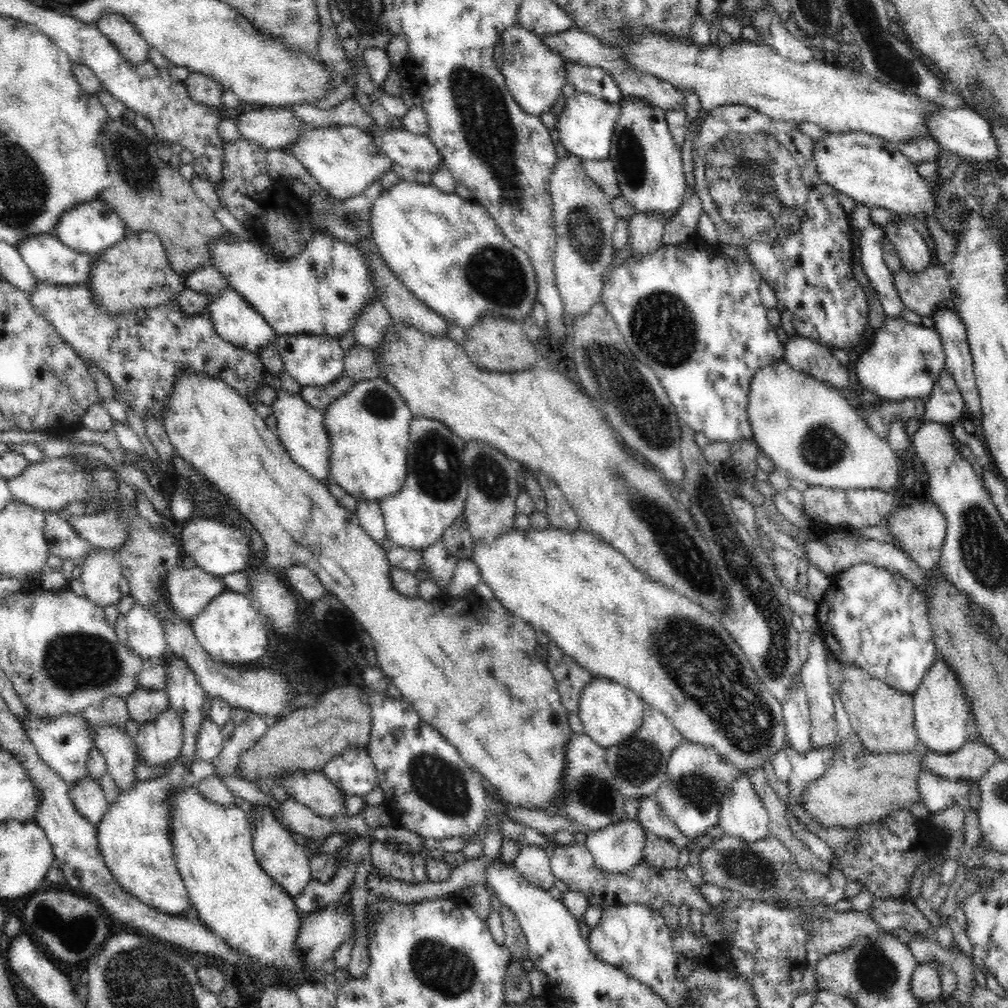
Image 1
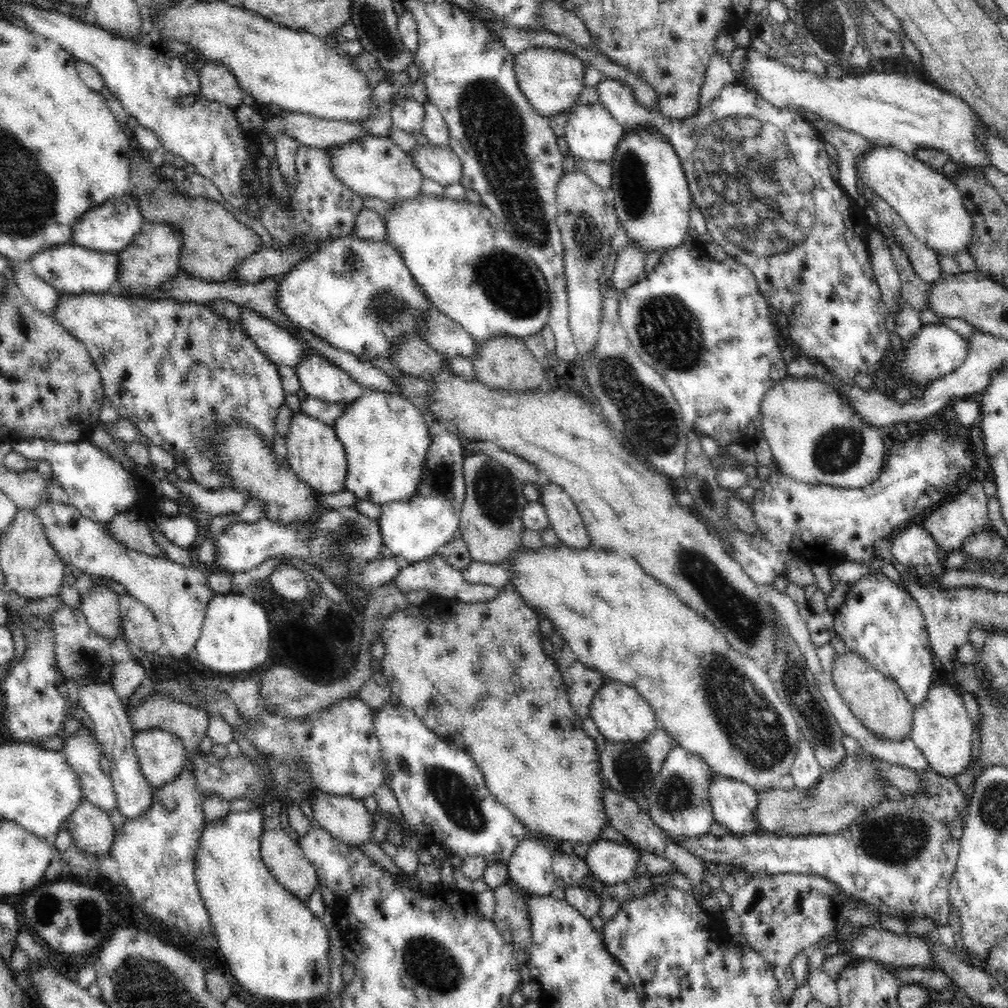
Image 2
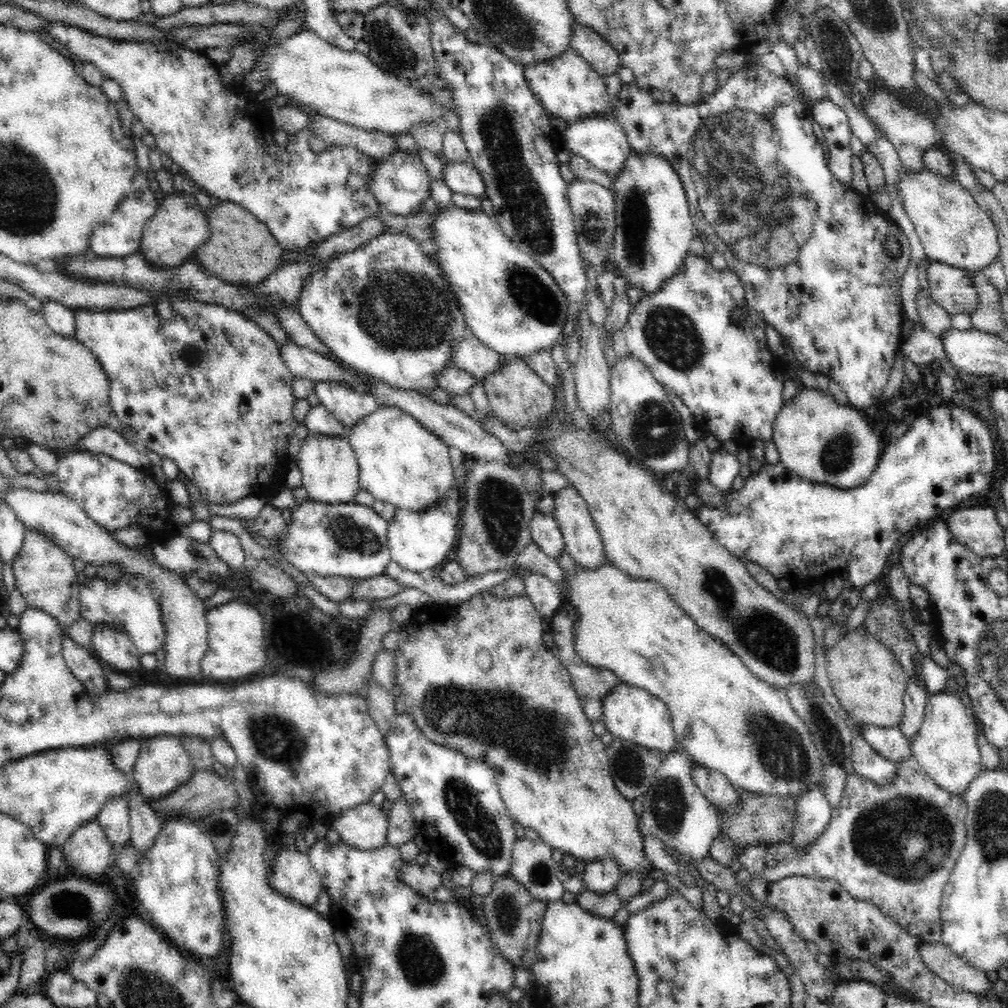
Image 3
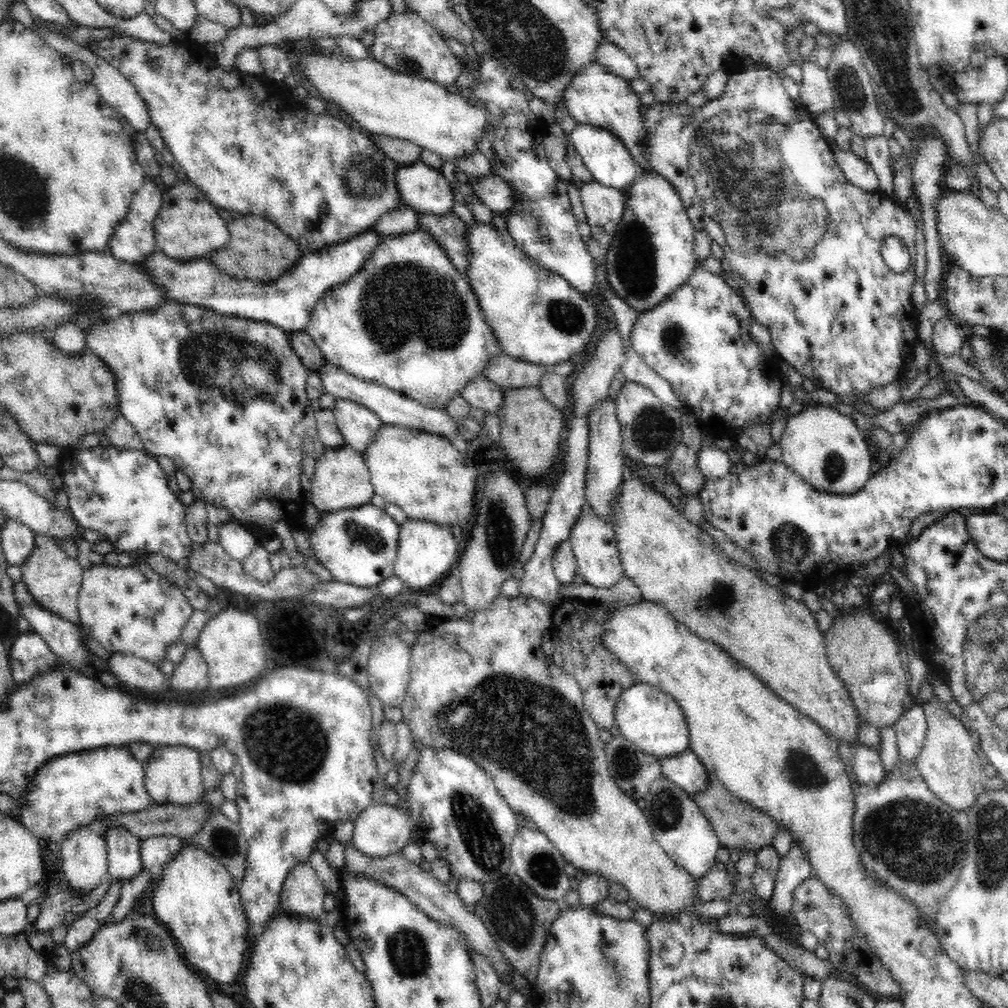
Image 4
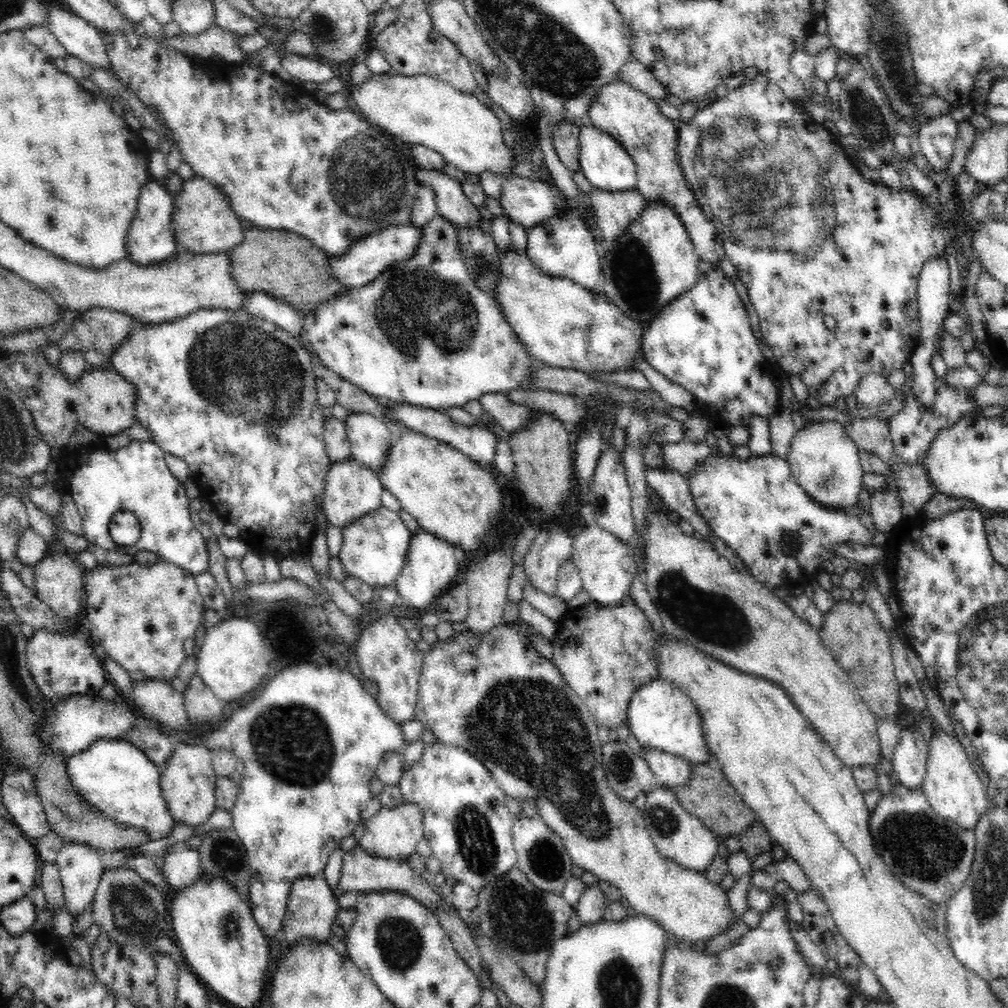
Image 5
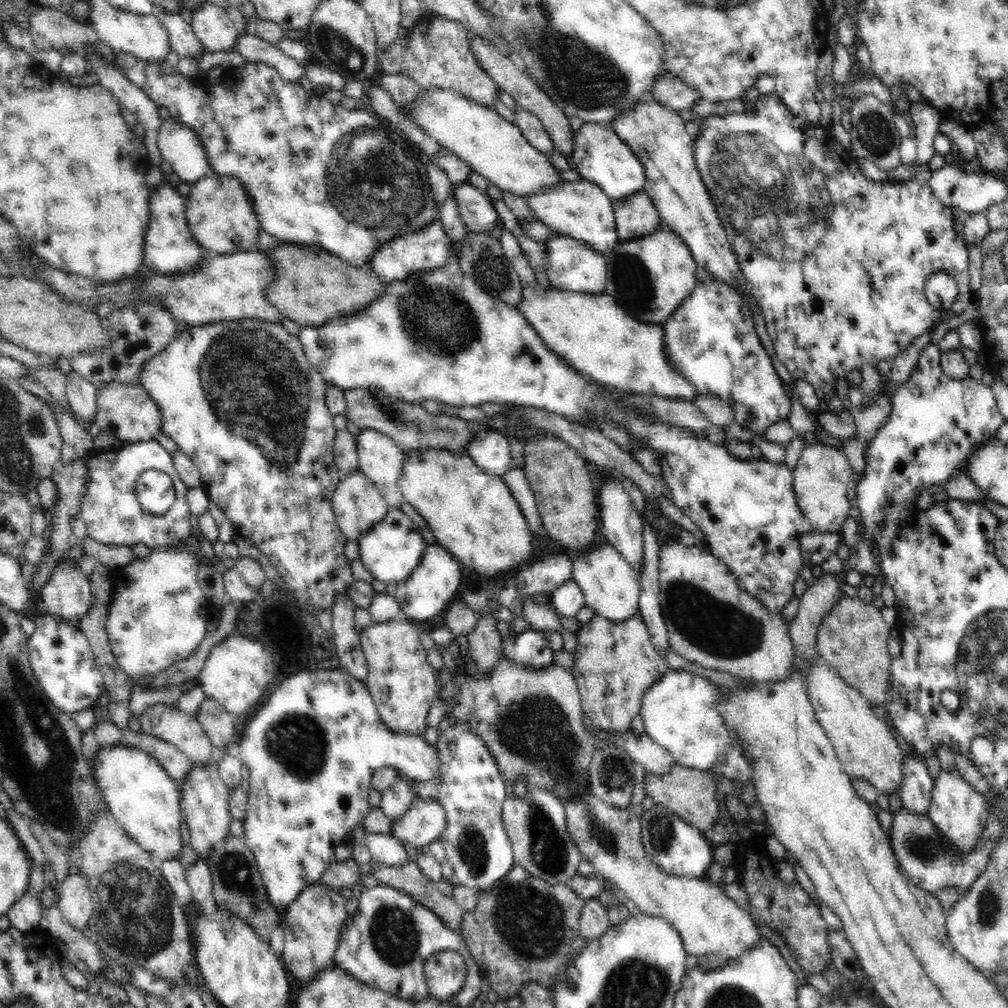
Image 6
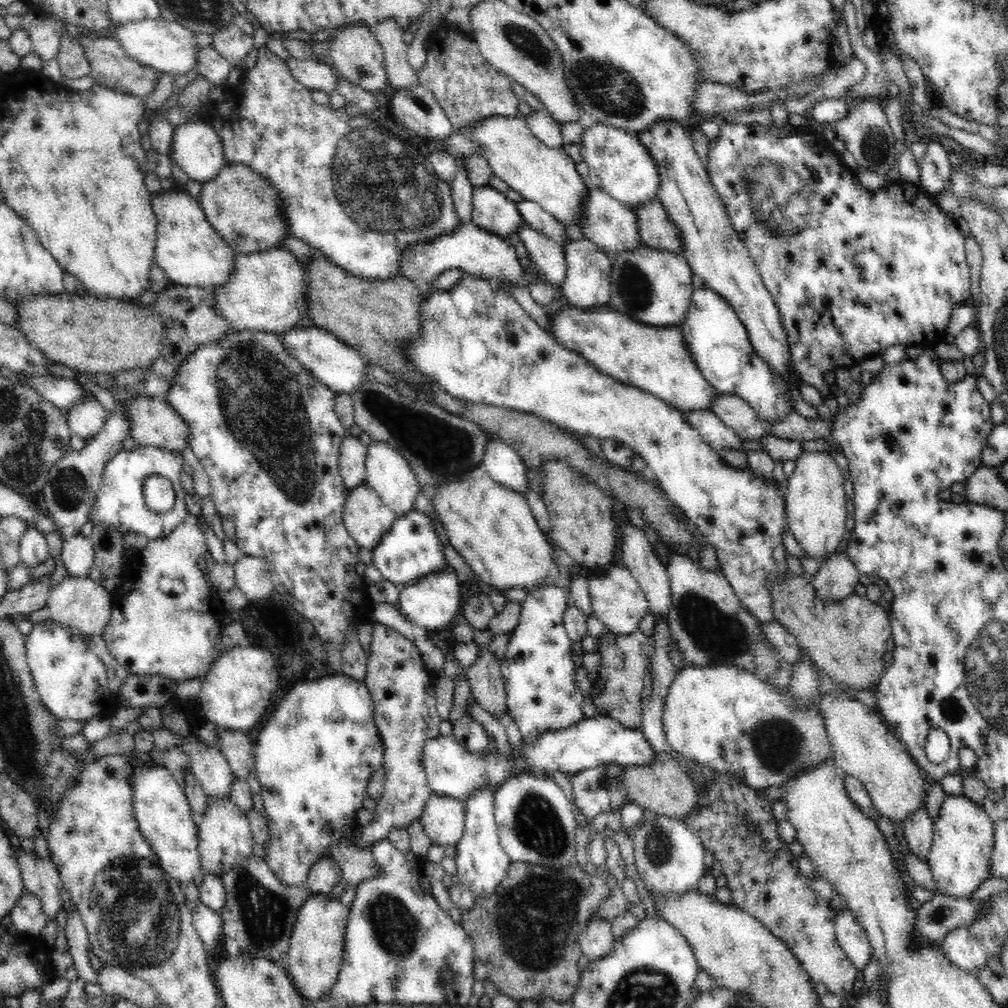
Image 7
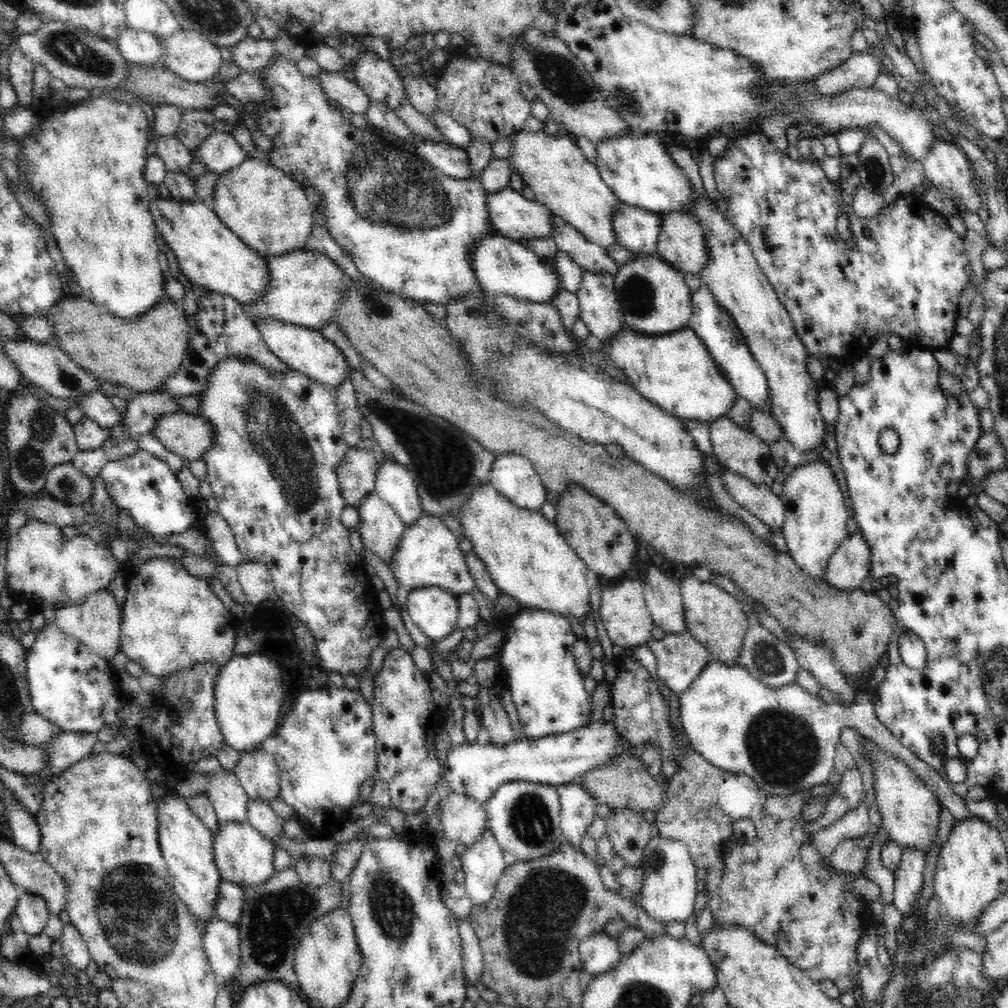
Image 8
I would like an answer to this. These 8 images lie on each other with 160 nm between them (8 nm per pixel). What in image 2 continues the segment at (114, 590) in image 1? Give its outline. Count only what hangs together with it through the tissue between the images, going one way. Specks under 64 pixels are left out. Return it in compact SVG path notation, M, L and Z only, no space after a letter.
M92 583L88 594L82 599L81 609L90 623L90 628L99 638L111 642L112 638L120 638L119 594L106 585Z

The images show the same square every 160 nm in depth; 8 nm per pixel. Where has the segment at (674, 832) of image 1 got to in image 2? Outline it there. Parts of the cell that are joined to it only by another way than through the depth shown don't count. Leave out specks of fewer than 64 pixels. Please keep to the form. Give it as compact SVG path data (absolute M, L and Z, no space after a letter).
M928 769L917 772L917 780L924 780L926 792L918 796L906 796L904 800L880 800L873 807L864 811L840 834L818 833L808 836L776 836L769 833L745 835L745 833L726 834L716 837L711 833L698 838L674 839L694 856L714 864L730 866L733 870L742 870L745 874L754 875L818 875L830 882L839 884L843 892L856 899L866 900L885 915L902 918L908 912L916 916L934 918L936 924L949 925L949 908L946 904L950 878L955 871L959 856L960 836L963 835L962 808L964 794L956 786L953 778L946 778Z

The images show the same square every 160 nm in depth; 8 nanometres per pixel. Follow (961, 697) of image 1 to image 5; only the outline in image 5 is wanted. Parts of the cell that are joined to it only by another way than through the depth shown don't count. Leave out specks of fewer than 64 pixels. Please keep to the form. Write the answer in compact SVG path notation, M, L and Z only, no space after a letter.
M939 724L932 733L931 739L927 742L929 758L920 790L924 791L938 816L950 819L955 826L974 830L978 820L988 809L987 787L980 779L977 767L968 760L968 754L956 735L946 733Z

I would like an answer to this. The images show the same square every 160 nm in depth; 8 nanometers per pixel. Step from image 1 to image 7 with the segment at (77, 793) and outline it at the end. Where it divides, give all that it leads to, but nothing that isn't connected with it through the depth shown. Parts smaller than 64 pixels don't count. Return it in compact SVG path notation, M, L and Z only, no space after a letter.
M74 907L70 908L70 912L65 914L68 915L66 937L68 939L68 947L70 947L70 951L67 954L72 960L72 966L78 970L79 979L83 980L84 983L96 983L99 974L92 968L88 956L91 943L87 928L83 925L83 920Z

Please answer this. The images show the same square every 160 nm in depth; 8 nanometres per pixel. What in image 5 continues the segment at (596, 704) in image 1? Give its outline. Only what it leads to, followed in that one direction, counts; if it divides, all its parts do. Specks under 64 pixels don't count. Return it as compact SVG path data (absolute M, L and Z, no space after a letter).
M658 677L638 688L628 706L629 732L643 749L658 749L686 759L692 764L706 765L714 758L704 733L702 714L692 697L672 680Z

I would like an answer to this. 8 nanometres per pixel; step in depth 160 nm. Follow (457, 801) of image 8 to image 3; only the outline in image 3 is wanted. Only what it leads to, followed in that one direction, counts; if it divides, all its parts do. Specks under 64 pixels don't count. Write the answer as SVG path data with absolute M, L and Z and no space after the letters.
M371 802L336 815L329 823L343 843L352 848L367 851L387 844L388 817Z

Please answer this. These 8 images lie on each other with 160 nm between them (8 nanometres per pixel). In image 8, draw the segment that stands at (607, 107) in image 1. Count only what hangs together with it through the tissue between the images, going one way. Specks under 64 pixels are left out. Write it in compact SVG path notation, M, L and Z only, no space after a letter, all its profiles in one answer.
M656 131L622 135L596 145L595 163L600 169L602 180L616 193L622 204L653 213L678 211L690 214L696 208L698 195L692 179L669 155L662 137Z

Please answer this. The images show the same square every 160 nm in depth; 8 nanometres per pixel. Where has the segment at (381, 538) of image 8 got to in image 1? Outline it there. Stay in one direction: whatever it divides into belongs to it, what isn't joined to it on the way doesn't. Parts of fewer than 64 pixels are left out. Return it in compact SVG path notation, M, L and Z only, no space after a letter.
M283 388L275 391L276 399L271 403L272 417L277 420L277 436L280 443L298 467L318 482L328 483L333 449L330 448L330 436L326 433L324 413L306 403L300 392L289 392Z

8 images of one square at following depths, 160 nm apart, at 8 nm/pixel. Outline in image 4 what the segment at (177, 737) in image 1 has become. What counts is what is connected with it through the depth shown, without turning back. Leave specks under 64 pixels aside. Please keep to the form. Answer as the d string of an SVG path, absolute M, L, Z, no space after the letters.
M156 745L145 762L145 787L154 803L194 806L206 794L201 775L200 751L182 745Z

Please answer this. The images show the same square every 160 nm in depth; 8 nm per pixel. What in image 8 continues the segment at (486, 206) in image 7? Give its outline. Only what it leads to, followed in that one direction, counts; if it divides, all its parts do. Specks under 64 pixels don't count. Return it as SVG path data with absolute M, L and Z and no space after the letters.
M510 187L488 194L488 213L498 234L519 242L552 236L556 216L552 209L536 201L526 199L521 191Z

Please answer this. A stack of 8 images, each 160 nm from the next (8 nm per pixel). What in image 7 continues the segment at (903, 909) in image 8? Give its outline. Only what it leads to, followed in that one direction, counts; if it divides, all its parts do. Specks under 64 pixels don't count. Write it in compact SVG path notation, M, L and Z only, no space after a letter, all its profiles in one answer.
M922 806L908 822L904 822L903 833L910 853L927 861L933 843L932 817L928 813L928 808Z

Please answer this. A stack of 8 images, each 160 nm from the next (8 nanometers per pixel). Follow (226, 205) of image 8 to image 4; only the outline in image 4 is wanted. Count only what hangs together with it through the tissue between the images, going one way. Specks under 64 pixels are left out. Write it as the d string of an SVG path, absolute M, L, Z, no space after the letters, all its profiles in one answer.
M178 180L172 186L165 188L155 228L157 228L158 251L183 262L196 258L207 258L212 252L228 244L230 238L229 225L218 215L217 208L196 184L188 180Z

